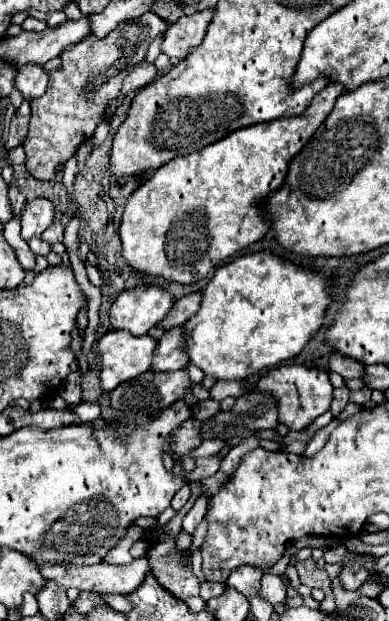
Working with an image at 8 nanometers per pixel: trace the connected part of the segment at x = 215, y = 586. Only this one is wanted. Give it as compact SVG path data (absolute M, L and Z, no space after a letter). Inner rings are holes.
M204 582L200 586L200 596L202 596L202 600L210 600L210 598L224 594L224 590L226 590L224 582Z

